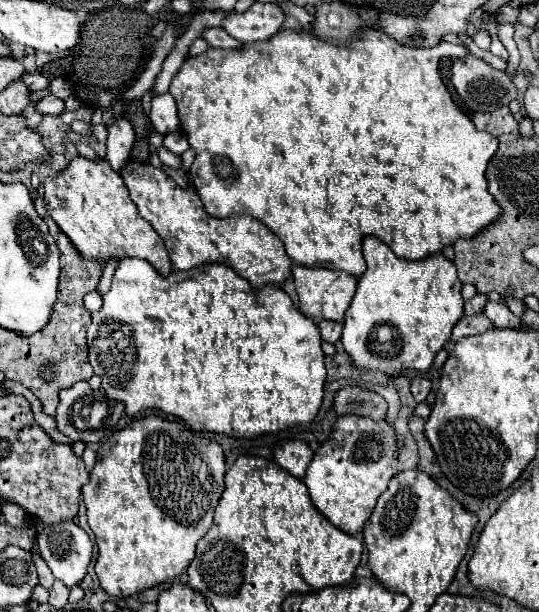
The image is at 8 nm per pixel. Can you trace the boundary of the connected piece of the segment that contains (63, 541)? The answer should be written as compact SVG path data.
M78 524L44 526L36 536L36 548L64 586L76 588L84 580L92 560L92 542Z

